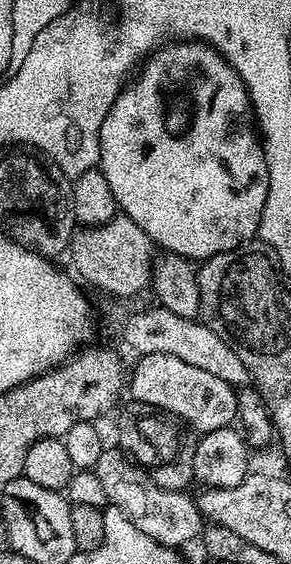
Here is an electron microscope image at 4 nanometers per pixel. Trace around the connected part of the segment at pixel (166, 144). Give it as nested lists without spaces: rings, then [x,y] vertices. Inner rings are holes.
[[[181,38],[176,42],[162,43],[140,65],[136,76],[132,83],[122,88],[111,110],[107,110],[107,118],[103,118],[103,126],[99,134],[101,143],[99,167],[107,178],[107,186],[111,186],[111,194],[115,194],[118,209],[127,218],[131,218],[131,222],[135,222],[135,226],[139,226],[139,230],[143,230],[143,234],[147,234],[147,238],[151,238],[158,249],[165,248],[161,250],[174,256],[184,256],[186,260],[204,262],[215,254],[230,252],[240,248],[242,244],[250,243],[258,235],[261,226],[261,215],[269,189],[269,171],[261,137],[251,115],[249,91],[245,89],[241,75],[221,57],[216,48],[200,40]]]

